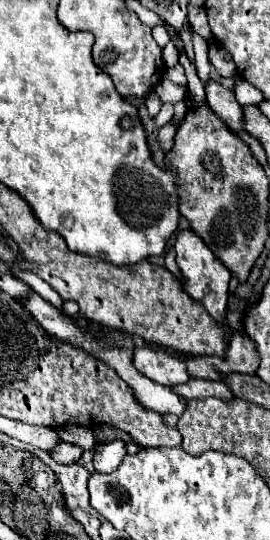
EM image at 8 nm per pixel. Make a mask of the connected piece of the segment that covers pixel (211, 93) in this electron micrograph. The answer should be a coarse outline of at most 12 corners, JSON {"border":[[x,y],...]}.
{"border":[[219,81],[205,83],[209,107],[231,131],[243,131],[241,105]]}

